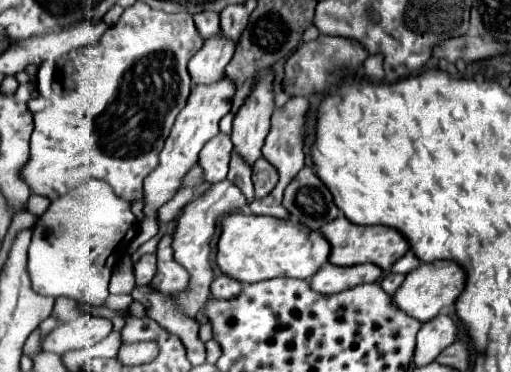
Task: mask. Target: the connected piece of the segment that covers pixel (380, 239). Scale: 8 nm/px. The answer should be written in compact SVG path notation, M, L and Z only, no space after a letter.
M343 215L325 223L325 227L321 227L321 233L331 245L329 263L341 265L341 267L359 265L359 263L373 263L373 265L381 267L381 271L389 271L391 265L409 251L409 245L399 231L395 231L391 227L383 227L383 225L359 227L359 225L353 225L351 221L347 221Z

